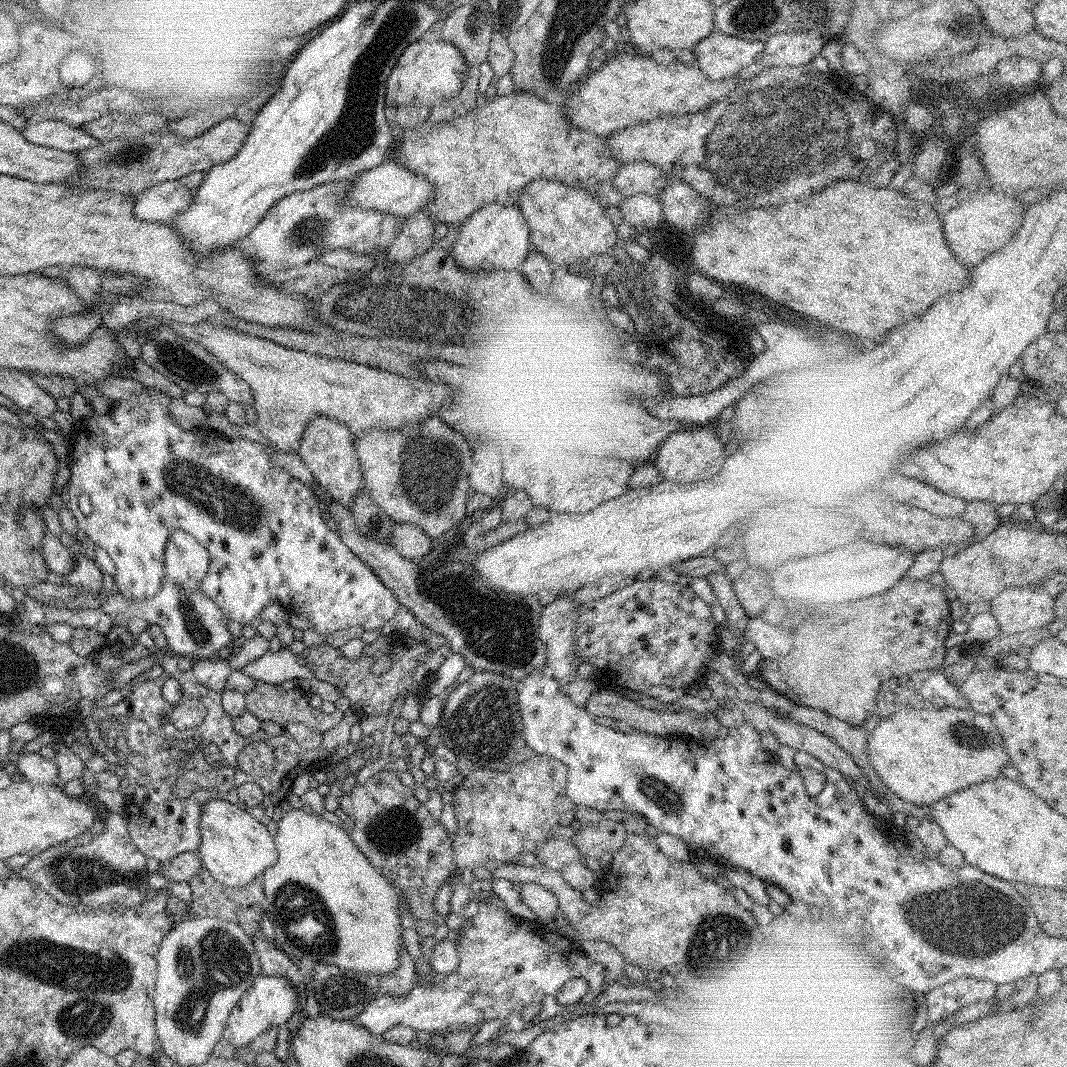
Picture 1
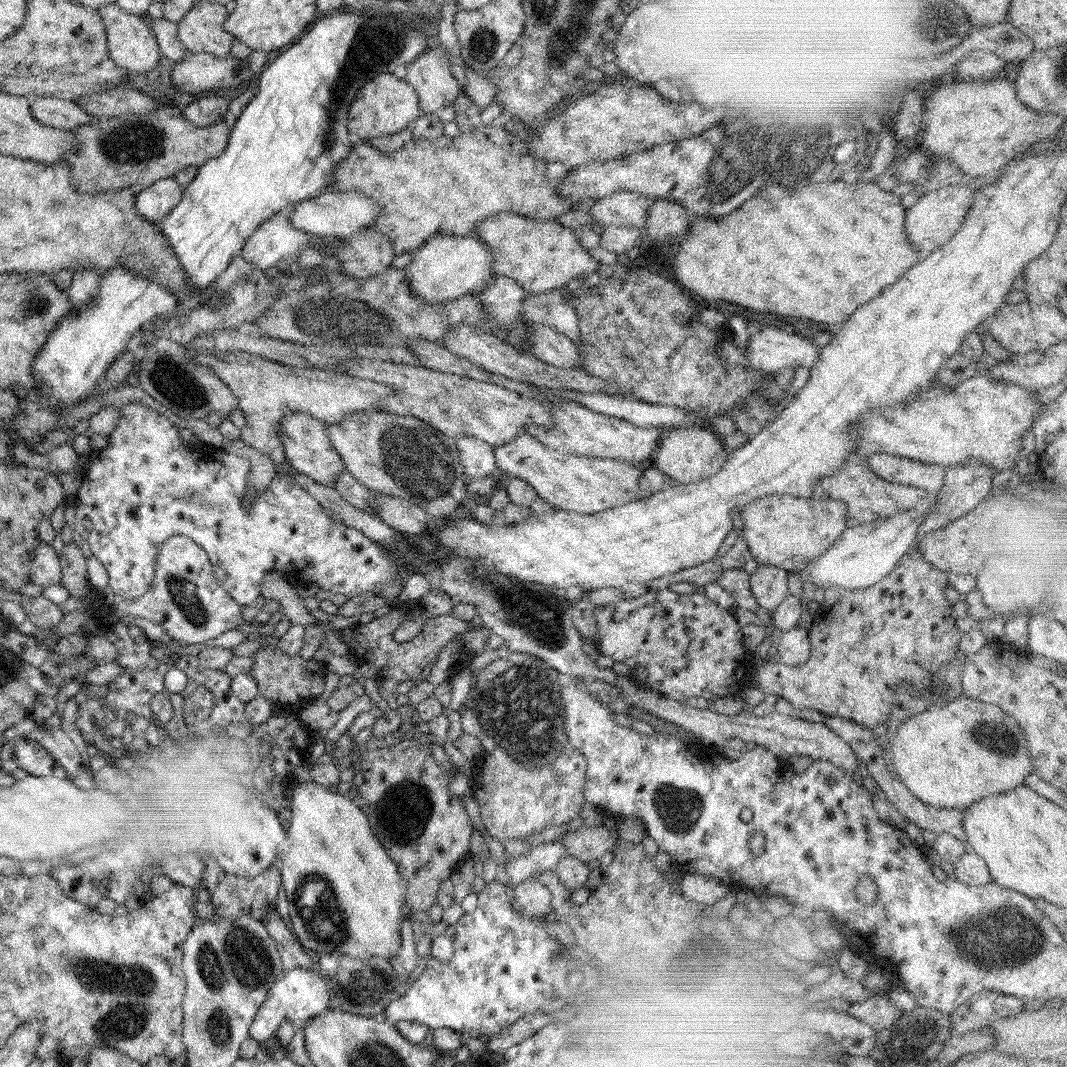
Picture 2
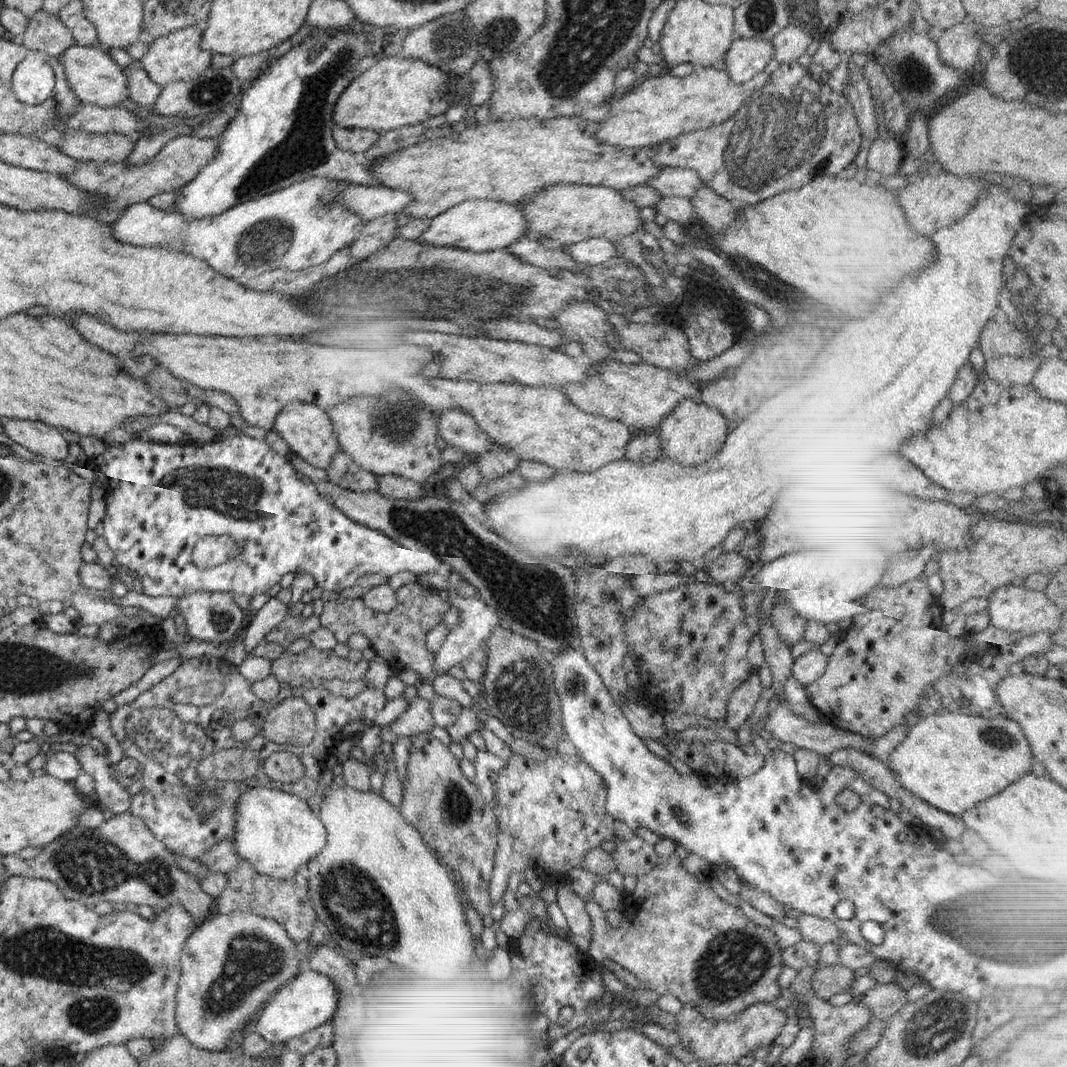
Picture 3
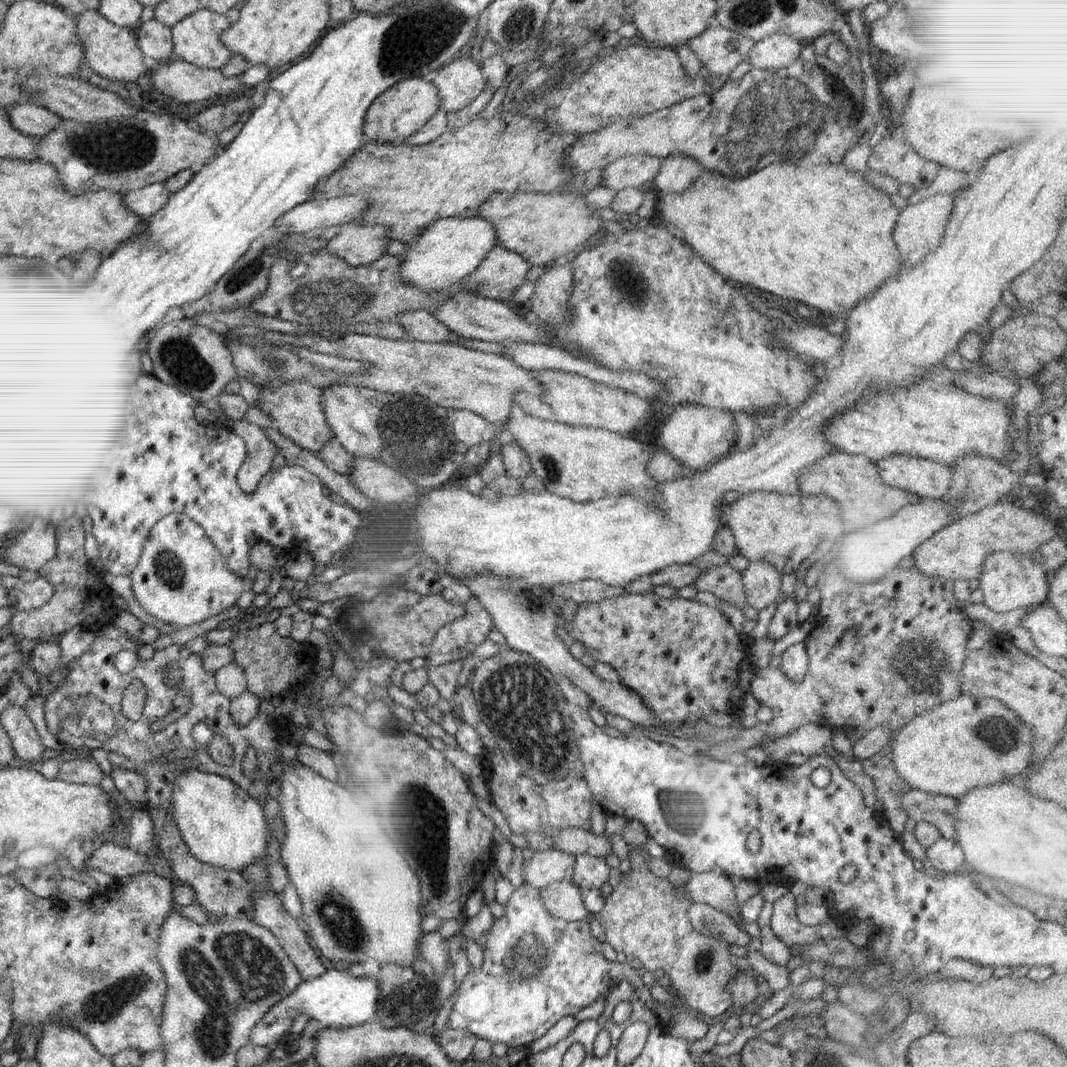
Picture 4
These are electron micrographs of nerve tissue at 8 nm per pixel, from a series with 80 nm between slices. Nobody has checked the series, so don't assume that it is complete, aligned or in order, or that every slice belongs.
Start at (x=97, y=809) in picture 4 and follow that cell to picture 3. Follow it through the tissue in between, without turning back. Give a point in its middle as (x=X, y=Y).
(x=13, y=816)

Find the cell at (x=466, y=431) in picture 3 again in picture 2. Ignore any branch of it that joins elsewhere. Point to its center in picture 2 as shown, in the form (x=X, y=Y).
(x=478, y=457)

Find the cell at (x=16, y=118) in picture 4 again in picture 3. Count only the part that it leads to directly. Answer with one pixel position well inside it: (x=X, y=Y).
(x=29, y=152)

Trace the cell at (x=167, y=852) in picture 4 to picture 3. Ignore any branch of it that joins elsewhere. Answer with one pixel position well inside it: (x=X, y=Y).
(x=287, y=902)

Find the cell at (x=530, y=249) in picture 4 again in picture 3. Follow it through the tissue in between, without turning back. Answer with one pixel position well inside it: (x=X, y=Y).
(x=572, y=214)

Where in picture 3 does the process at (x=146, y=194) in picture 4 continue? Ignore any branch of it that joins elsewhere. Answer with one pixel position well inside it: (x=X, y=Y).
(x=299, y=228)

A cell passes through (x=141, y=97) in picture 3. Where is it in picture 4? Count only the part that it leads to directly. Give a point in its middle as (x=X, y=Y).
(x=155, y=40)

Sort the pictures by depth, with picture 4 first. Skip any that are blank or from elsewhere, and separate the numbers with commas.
4, 2, 1, 3

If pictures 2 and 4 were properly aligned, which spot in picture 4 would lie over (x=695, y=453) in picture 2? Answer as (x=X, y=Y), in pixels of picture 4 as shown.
(x=698, y=440)

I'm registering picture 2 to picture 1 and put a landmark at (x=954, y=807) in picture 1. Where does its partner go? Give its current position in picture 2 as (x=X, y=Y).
(x=973, y=813)

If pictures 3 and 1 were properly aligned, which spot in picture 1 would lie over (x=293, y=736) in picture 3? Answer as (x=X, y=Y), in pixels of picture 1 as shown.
(x=263, y=769)

